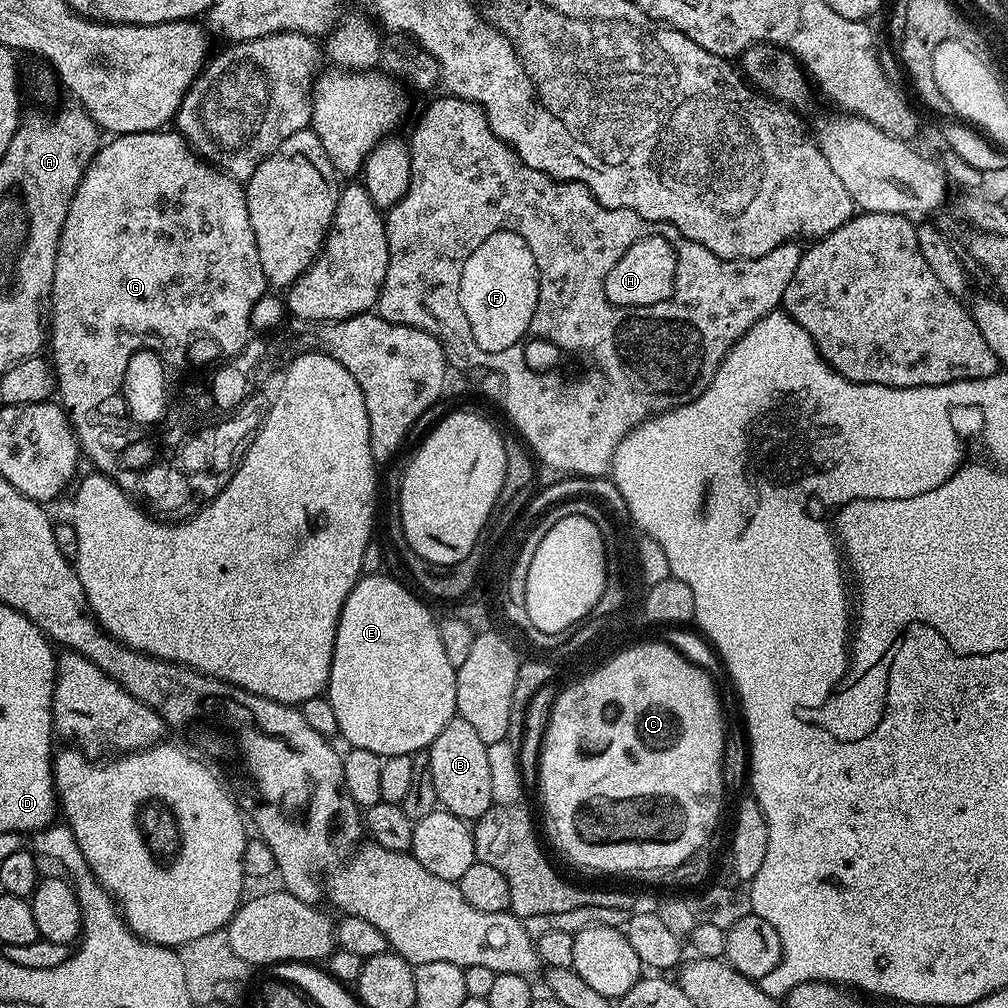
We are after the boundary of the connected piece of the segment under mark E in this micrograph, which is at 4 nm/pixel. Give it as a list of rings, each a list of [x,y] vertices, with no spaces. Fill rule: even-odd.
[[[385,574],[361,575],[354,586],[354,590],[350,590],[350,594],[342,606],[342,614],[340,615],[338,630],[336,631],[336,641],[334,642],[334,658],[330,666],[330,678],[328,679],[328,687],[326,689],[326,699],[330,702],[330,706],[334,706],[334,715],[338,717],[338,726],[340,727],[339,735],[341,737],[344,736],[344,740],[348,743],[348,746],[361,748],[362,750],[370,750],[374,754],[385,758],[389,756],[412,756],[415,753],[425,751],[428,745],[434,742],[434,738],[438,738],[438,734],[442,734],[446,722],[450,722],[452,717],[457,715],[457,668],[452,665],[450,658],[446,658],[446,649],[442,646],[440,625],[437,617],[432,617],[431,610],[428,609],[406,585],[399,584],[392,576],[384,575]]]

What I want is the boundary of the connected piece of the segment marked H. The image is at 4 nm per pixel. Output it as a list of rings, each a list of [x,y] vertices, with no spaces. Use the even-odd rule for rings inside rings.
[[[646,232],[646,234],[638,236],[636,240],[632,240],[626,246],[626,252],[622,254],[622,258],[612,266],[612,270],[606,270],[606,274],[602,278],[602,282],[606,282],[608,296],[620,304],[650,304],[650,302],[658,302],[658,300],[668,298],[672,294],[672,282],[674,282],[676,246],[682,242],[683,236],[681,232],[677,236],[670,236],[666,232]]]

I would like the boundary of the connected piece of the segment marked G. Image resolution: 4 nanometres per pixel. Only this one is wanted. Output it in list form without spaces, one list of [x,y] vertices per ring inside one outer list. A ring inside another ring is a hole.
[[[161,130],[159,132],[135,132],[134,134],[122,134],[121,136],[113,135],[109,142],[101,143],[100,149],[96,151],[96,157],[90,162],[90,166],[84,169],[84,177],[82,182],[78,182],[78,190],[74,194],[74,198],[68,207],[66,214],[66,222],[62,226],[62,234],[58,242],[58,254],[56,255],[56,265],[54,266],[54,282],[52,283],[52,294],[50,297],[50,348],[52,344],[52,356],[50,355],[50,363],[56,374],[56,392],[58,393],[58,403],[61,408],[68,413],[69,420],[73,425],[87,425],[90,417],[98,408],[102,407],[112,395],[116,396],[121,391],[123,376],[126,374],[127,363],[136,351],[142,348],[150,348],[156,350],[165,350],[171,344],[187,341],[193,334],[209,335],[222,346],[224,356],[231,358],[239,356],[250,343],[248,332],[252,328],[252,311],[254,306],[265,296],[266,289],[269,287],[268,279],[264,276],[262,270],[262,258],[258,258],[258,242],[254,242],[254,226],[250,226],[250,210],[246,206],[246,188],[239,180],[235,180],[233,176],[229,176],[227,172],[213,166],[209,161],[197,156],[196,151],[190,147],[188,141],[175,130]]]

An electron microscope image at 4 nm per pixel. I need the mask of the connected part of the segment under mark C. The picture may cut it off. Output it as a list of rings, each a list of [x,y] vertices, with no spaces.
[[[638,642],[636,651],[628,652],[628,655],[619,655],[608,665],[602,666],[596,672],[589,671],[584,677],[586,677],[585,680],[570,685],[565,692],[561,691],[557,695],[540,748],[538,791],[540,790],[541,794],[544,795],[544,808],[548,811],[548,820],[552,823],[553,830],[556,831],[557,842],[564,847],[565,854],[574,863],[581,864],[584,868],[593,868],[596,872],[652,872],[652,874],[656,874],[661,868],[673,868],[686,862],[686,858],[690,858],[690,854],[701,851],[707,845],[704,843],[707,842],[708,835],[715,830],[716,823],[720,820],[720,807],[724,804],[724,712],[720,709],[720,700],[716,697],[716,688],[712,685],[711,678],[698,665],[691,664],[682,653],[675,652],[670,645],[646,644],[646,642]]]

